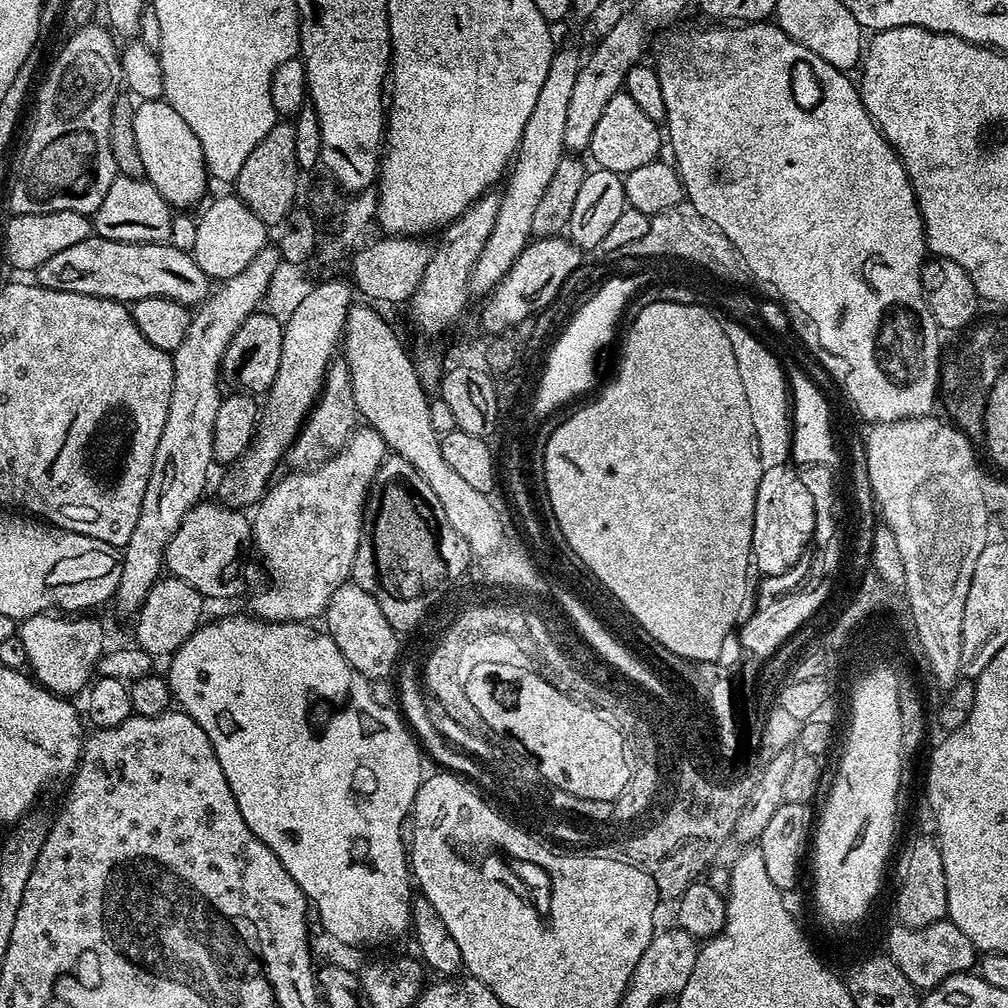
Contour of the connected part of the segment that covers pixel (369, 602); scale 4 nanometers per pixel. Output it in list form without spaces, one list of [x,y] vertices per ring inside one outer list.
[[[349,582],[343,584],[332,596],[326,609],[326,631],[332,641],[342,650],[346,662],[356,671],[367,676],[369,681],[377,682],[392,672],[396,659],[400,656],[400,640],[395,628],[390,626],[386,614],[378,602],[362,586]]]

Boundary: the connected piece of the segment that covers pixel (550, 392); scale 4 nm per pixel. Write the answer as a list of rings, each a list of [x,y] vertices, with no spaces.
[[[625,275],[616,276],[613,280],[606,281],[596,293],[592,292],[584,301],[589,300],[576,308],[579,313],[576,323],[568,329],[567,336],[561,339],[551,356],[543,388],[540,389],[540,407],[567,405],[567,400],[574,399],[579,392],[586,391],[595,382],[596,359],[599,358],[600,351],[615,338],[616,323],[621,322],[624,309],[629,305],[627,291],[637,283]]]

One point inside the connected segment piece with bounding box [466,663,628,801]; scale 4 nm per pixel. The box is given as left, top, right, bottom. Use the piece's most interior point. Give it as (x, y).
(575, 753)

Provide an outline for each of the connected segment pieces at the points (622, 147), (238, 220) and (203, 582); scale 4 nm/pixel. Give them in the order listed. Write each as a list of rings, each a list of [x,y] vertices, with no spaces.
[[[623,90],[614,94],[610,102],[606,102],[606,110],[602,110],[602,118],[598,118],[598,126],[594,128],[590,153],[596,159],[595,163],[611,172],[626,173],[638,170],[638,166],[646,166],[661,155],[662,128],[657,121],[650,119],[637,106],[634,98]]]
[[[220,196],[198,216],[191,254],[209,278],[223,282],[234,278],[234,274],[242,274],[242,270],[254,262],[256,255],[269,243],[268,232],[269,225],[262,223],[258,214],[246,207],[239,196]]]
[[[219,503],[196,504],[184,516],[174,538],[164,548],[164,567],[171,575],[194,586],[205,598],[236,596],[240,592],[240,563],[244,543],[253,539],[252,521],[243,511]]]

